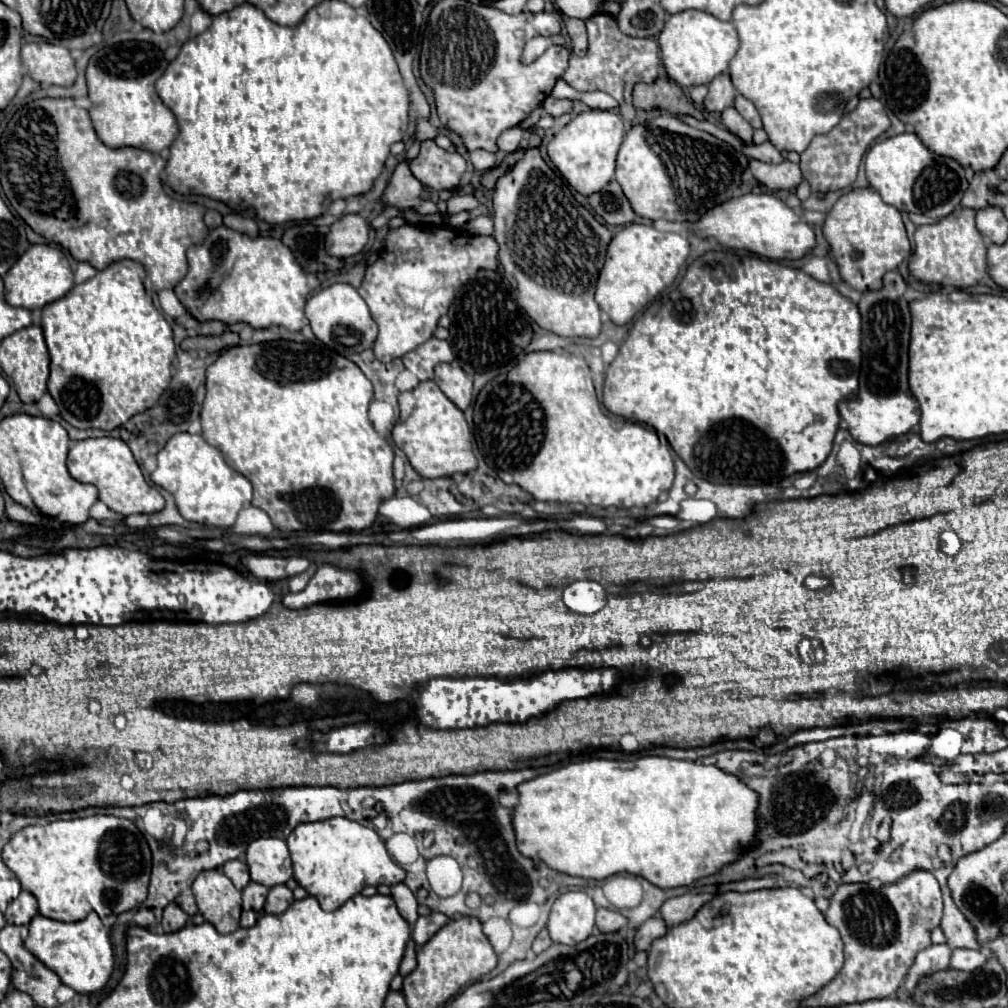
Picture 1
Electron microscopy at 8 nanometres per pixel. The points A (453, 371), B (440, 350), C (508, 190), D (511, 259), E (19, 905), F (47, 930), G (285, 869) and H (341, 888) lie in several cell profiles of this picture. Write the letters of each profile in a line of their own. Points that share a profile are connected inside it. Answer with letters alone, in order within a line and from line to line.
A
B
C D
E
F
G
H

